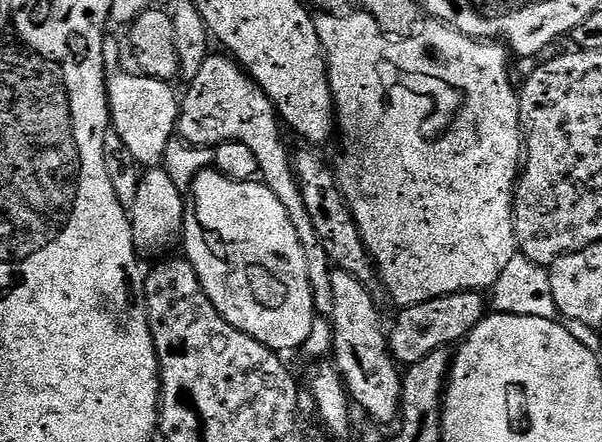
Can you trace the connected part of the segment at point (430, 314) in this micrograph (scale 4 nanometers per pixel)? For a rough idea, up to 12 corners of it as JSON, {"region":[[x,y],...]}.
{"region":[[479,292],[400,309],[390,352],[408,368],[484,320]]}

